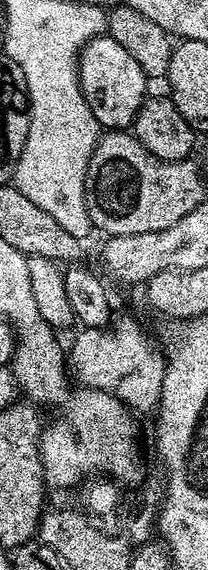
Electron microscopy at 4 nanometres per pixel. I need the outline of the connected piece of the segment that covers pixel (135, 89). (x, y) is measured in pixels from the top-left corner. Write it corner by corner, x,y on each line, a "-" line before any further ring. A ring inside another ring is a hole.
107,33
90,40
80,50
78,62
80,65
80,88
101,128
131,128
135,124
140,106
149,94
150,80
144,74
142,65
138,65
138,61
134,61
134,57
130,57
130,53
126,53
126,49
122,45
118,45
118,41
114,41

